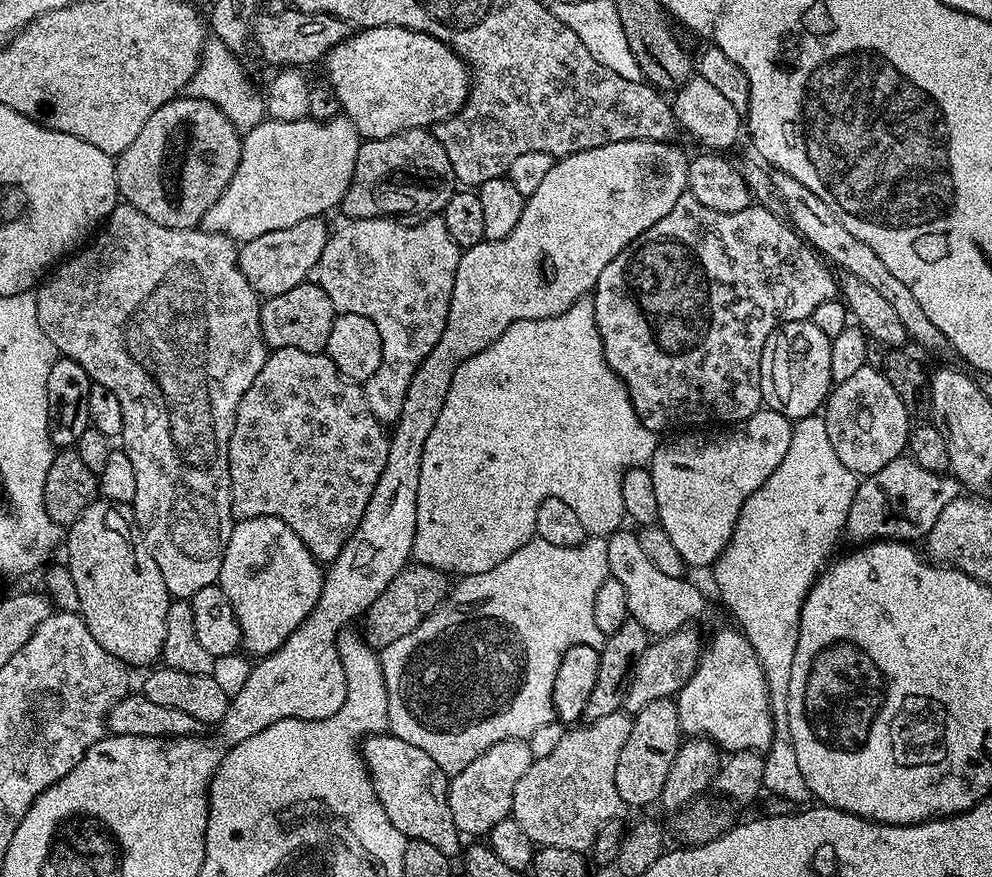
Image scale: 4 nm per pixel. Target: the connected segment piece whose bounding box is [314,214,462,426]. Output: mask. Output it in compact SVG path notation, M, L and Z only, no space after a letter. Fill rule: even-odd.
M432 214L427 218L417 220L420 220L417 224L408 224L412 222L401 222L396 218L379 216L378 218L344 222L344 225L337 232L335 229L329 235L326 250L322 250L322 258L314 273L320 288L326 290L326 294L332 305L336 307L337 313L362 314L362 318L370 318L374 322L374 326L378 326L378 335L382 337L382 362L378 362L378 370L374 370L374 374L370 374L370 378L363 381L362 387L366 398L366 406L370 406L374 418L378 418L380 423L385 426L395 424L396 419L402 414L402 398L406 398L406 390L410 386L410 378L414 378L414 370L418 370L418 366L422 366L426 354L430 354L430 350L434 350L434 346L438 346L438 338L442 338L442 330L446 330L446 314L450 310L450 294L454 290L454 274L458 270L458 262L462 251L454 242L454 238L450 238L450 230L446 230L446 222L439 215Z

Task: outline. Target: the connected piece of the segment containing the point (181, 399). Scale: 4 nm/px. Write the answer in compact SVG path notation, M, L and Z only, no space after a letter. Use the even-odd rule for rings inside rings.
M123 202L117 203L95 239L87 246L81 247L75 254L69 255L51 273L51 276L45 279L34 292L38 326L42 326L42 334L50 338L50 342L56 347L60 356L78 362L78 366L86 370L93 384L106 386L106 390L112 391L118 397L118 402L122 402L122 422L124 423L122 450L134 466L135 489L130 507L132 513L136 515L136 525L140 527L140 533L154 562L158 562L158 570L162 573L162 582L166 582L169 597L191 601L192 596L198 594L198 590L202 590L202 586L210 586L219 581L222 558L226 554L226 542L230 542L234 523L230 498L230 462L228 461L230 434L234 430L238 402L242 402L242 394L246 394L250 382L258 378L258 370L262 370L270 351L264 342L260 325L262 297L254 290L254 286L250 286L250 282L246 282L242 274L237 241L222 234L205 232L199 226L194 228L158 226L158 222L146 218L142 210Z

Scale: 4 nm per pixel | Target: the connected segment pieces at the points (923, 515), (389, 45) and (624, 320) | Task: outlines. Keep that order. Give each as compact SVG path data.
M907 455L899 456L857 483L854 502L850 502L848 511L846 536L856 540L852 542L923 541L934 522L938 522L938 514L961 495L962 485L955 476L922 470L916 460Z
M365 28L349 35L322 61L326 83L338 94L343 115L364 140L390 138L405 128L426 128L453 116L468 100L470 73L464 59L438 38L405 28Z
M685 194L678 198L678 202L674 202L674 210L670 210L666 218L658 218L658 222L650 226L650 230L646 230L638 239L630 242L630 246L620 251L618 258L614 258L614 262L610 262L610 266L606 266L602 274L598 274L598 282L590 299L594 306L598 334L602 338L604 357L628 387L634 410L650 431L660 434L663 433L663 428L676 428L679 424L708 426L711 425L708 424L711 420L716 426L731 426L759 412L762 407L760 359L770 334L786 322L811 318L821 302L837 299L838 280L835 275L832 277L833 269L819 252L810 247L787 219L779 220L772 210L768 206L749 206L737 212L719 212L702 206L698 198Z

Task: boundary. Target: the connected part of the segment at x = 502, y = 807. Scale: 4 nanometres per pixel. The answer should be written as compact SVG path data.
M503 740L490 750L478 754L466 770L451 777L448 782L448 801L450 802L450 818L454 818L454 826L465 837L487 837L488 831L498 822L509 819L514 802L514 786L518 786L518 778L530 770L534 759L531 743L528 740Z

